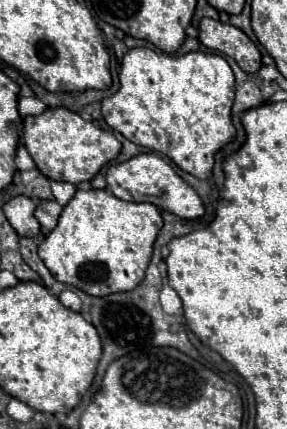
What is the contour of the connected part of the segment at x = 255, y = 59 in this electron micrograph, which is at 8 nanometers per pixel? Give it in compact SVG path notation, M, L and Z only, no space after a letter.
M202 19L198 39L202 41L204 47L236 59L236 63L246 73L256 73L262 67L258 47L250 41L250 37L242 29L230 23L222 23L216 19Z

